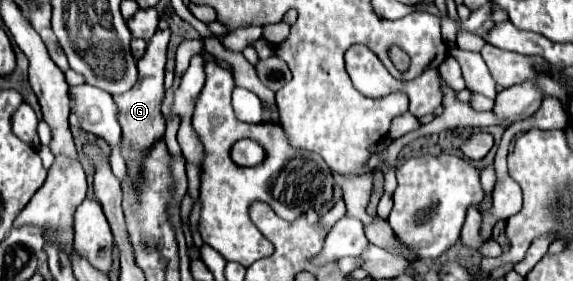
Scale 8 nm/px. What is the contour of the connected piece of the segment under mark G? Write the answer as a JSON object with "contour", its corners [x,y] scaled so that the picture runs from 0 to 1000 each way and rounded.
{"contour":[[[297,103],[272,110],[262,139],[251,203],[241,217],[241,288],[237,302],[213,338],[199,338],[199,367],[206,381],[206,438],[216,473],[213,502],[213,552],[216,566],[251,559],[255,530],[286,480],[286,423],[279,402],[279,374],[286,352],[286,231],[290,231],[290,167],[297,146]]]}

